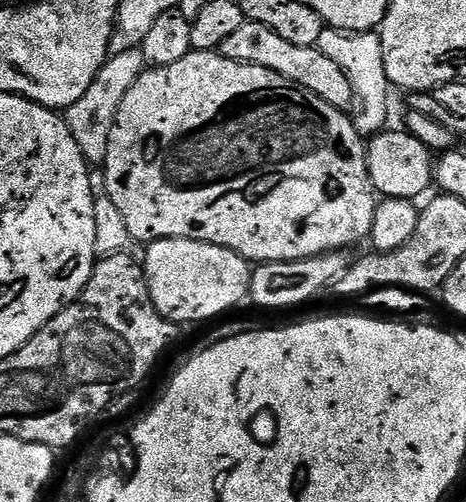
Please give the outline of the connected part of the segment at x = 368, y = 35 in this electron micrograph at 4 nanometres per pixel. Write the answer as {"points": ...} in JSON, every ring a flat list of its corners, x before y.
{"points":[[337,31,331,35,324,35,318,41,318,49,329,57,329,61,337,61,341,65,341,71,345,77,349,77,349,85,353,85,353,91,357,100,357,112,353,122,357,133,364,137,378,135,388,126,387,114,391,111,391,94,393,88,389,77,385,73,385,61,381,41,375,31]]}

